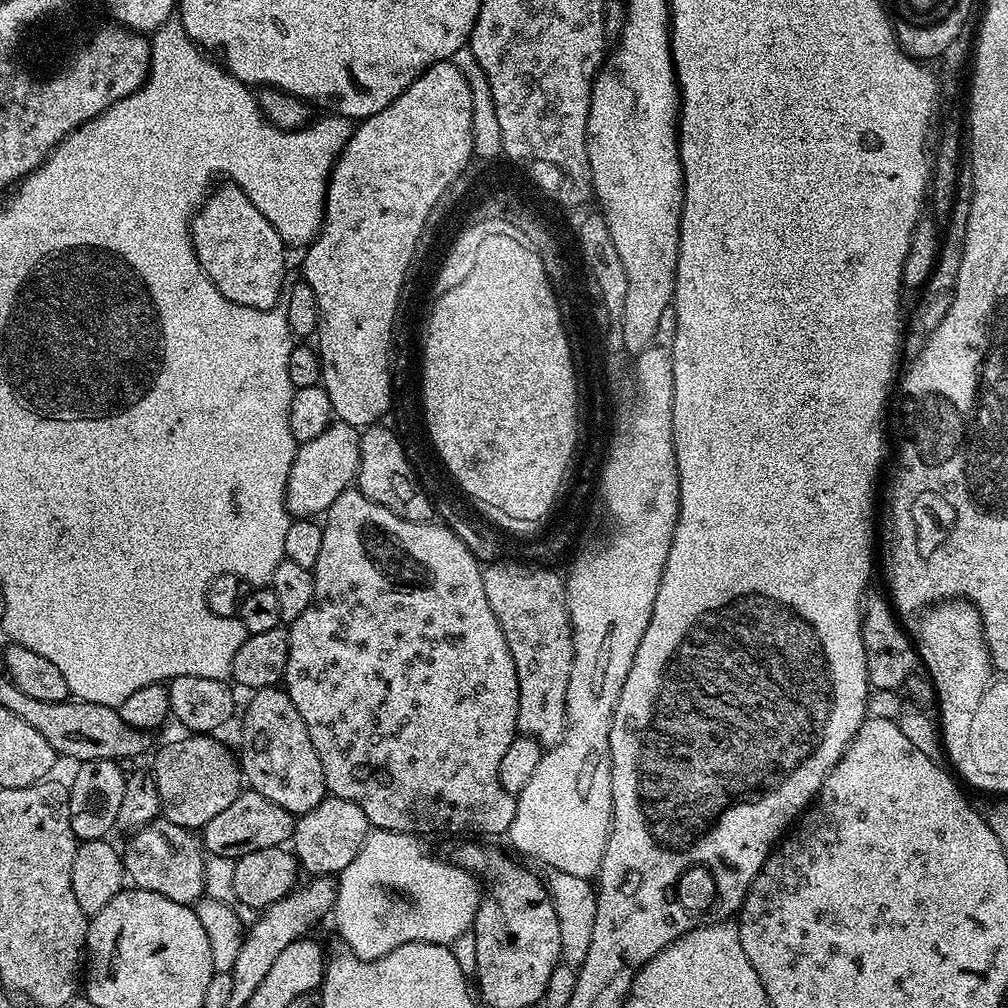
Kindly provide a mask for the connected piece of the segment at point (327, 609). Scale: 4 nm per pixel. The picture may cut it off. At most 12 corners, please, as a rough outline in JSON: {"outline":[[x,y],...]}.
{"outline":[[322,516],[282,684],[373,829],[503,837],[518,670],[451,528]]}

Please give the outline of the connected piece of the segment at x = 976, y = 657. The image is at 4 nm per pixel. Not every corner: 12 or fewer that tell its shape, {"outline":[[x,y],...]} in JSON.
{"outline":[[953,598],[921,618],[939,725],[972,722],[994,672],[980,612]]}

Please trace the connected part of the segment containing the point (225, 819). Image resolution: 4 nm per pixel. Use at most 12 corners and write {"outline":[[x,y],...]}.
{"outline":[[244,790],[202,830],[229,858],[291,841],[292,813]]}

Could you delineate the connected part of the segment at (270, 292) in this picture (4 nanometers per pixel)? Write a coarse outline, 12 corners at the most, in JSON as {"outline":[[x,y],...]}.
{"outline":[[237,184],[192,218],[202,270],[238,306],[275,308],[285,237]]}

